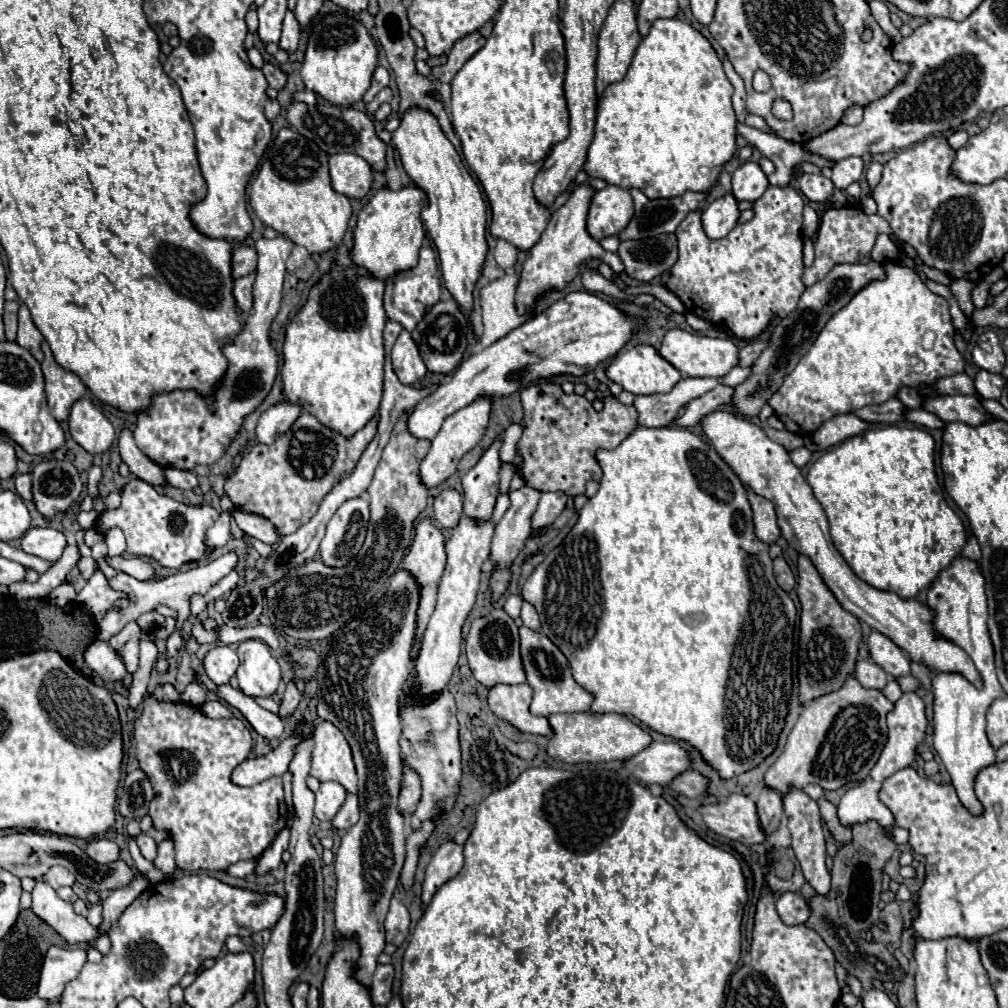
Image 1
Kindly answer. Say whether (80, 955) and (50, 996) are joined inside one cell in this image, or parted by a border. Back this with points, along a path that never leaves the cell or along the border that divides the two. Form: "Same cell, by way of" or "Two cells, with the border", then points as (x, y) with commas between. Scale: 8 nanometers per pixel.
Same cell, by way of (57, 972)

